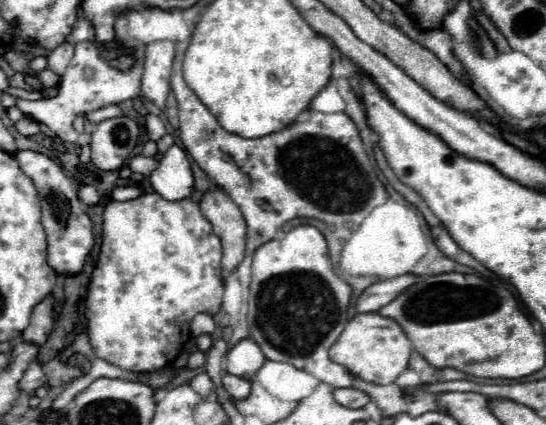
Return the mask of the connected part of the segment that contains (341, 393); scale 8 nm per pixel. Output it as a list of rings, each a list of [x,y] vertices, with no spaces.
[[[337,388],[333,392],[333,396],[339,404],[343,404],[347,408],[365,408],[371,402],[369,394],[363,390],[357,390],[357,388]]]

